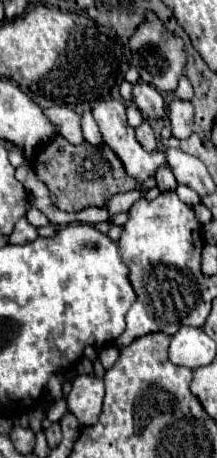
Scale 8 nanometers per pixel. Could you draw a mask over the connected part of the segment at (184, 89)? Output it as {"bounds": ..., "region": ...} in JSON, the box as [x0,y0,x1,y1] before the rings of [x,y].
{"bounds":[174,76,194,101],"region":[[[182,76],[180,78],[178,86],[174,91],[174,94],[179,99],[191,101],[194,95],[194,90],[187,77]]]}

